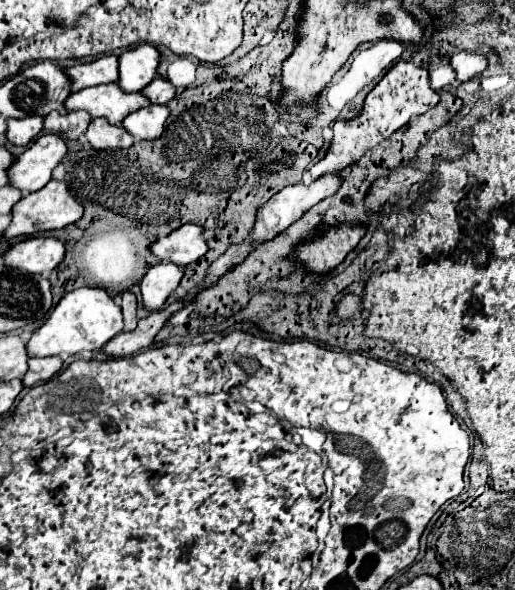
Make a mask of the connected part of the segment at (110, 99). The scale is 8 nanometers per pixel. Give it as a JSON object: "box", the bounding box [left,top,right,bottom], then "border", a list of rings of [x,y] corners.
{"box":[65,82,151,124],"border":[[[117,82],[77,90],[65,102],[67,110],[87,110],[93,118],[105,116],[113,124],[121,124],[127,114],[149,104],[151,102],[147,102],[147,96],[143,96],[141,92],[127,94],[119,90]]]}

